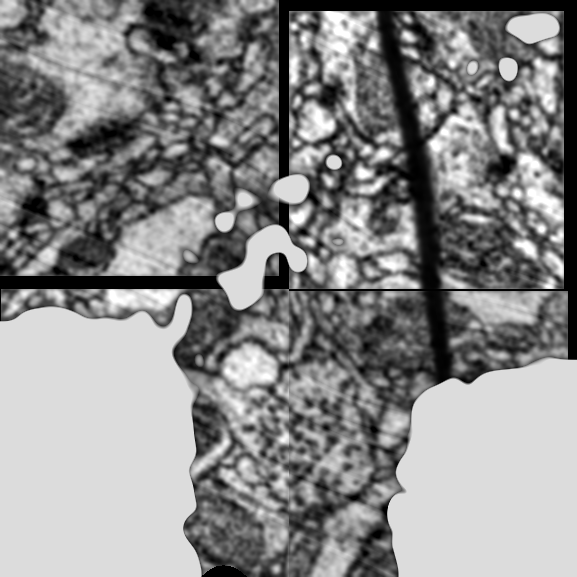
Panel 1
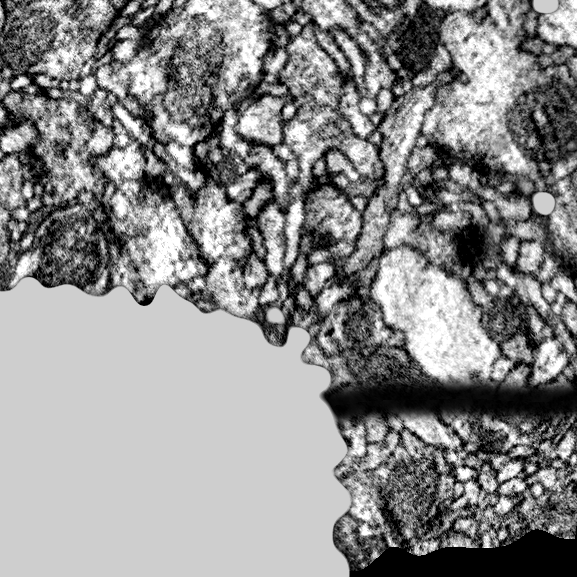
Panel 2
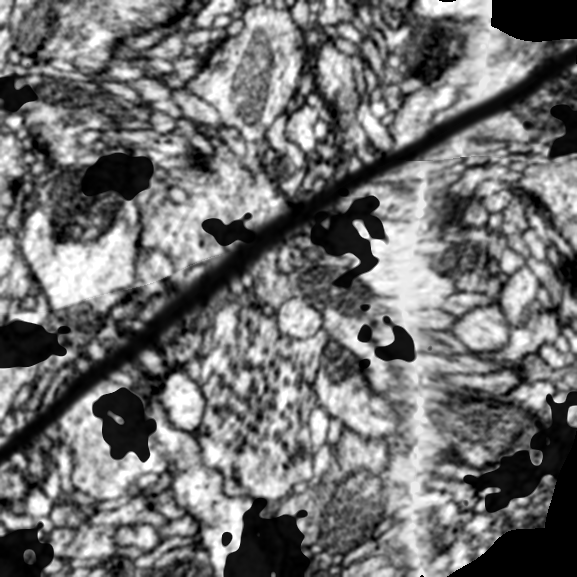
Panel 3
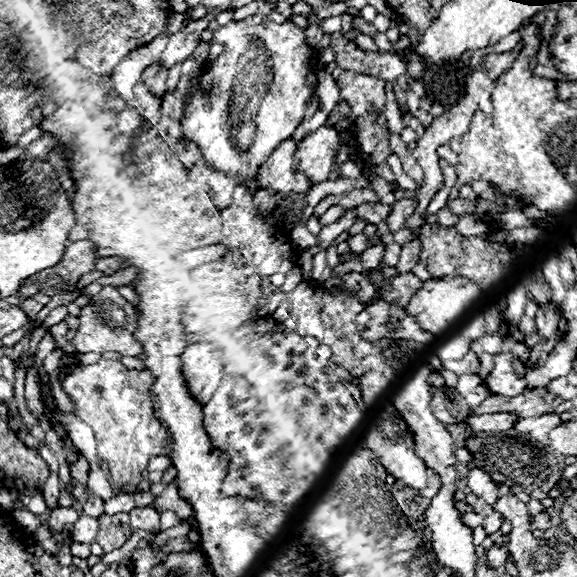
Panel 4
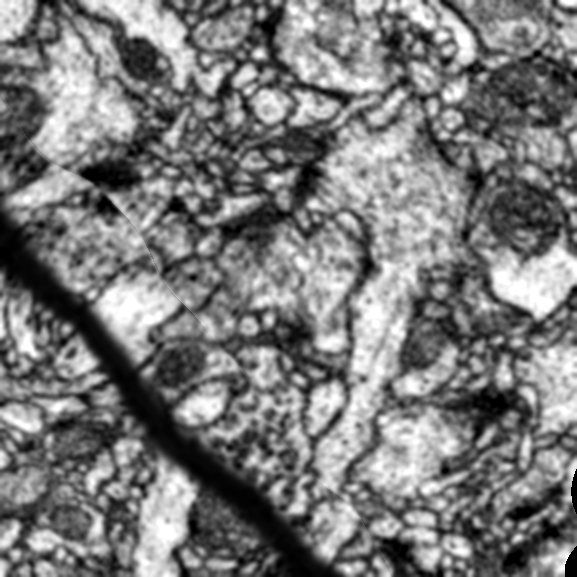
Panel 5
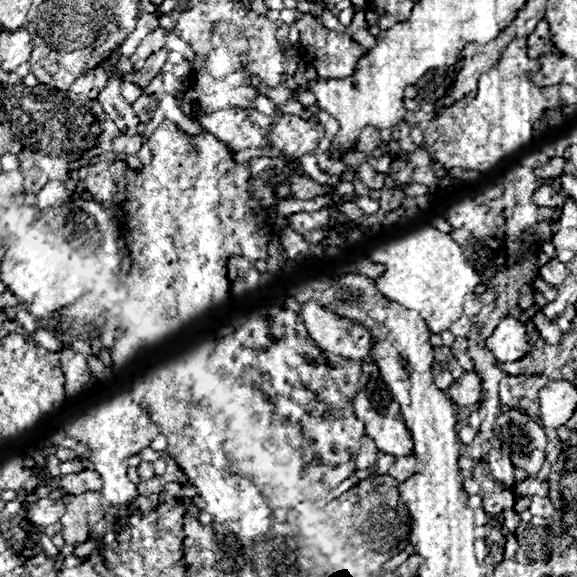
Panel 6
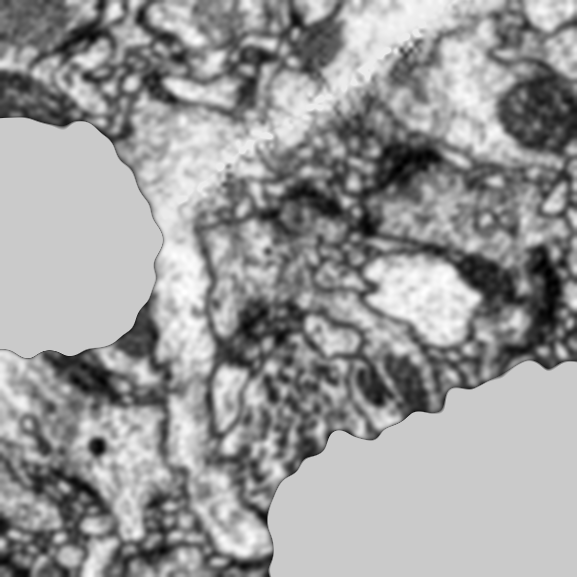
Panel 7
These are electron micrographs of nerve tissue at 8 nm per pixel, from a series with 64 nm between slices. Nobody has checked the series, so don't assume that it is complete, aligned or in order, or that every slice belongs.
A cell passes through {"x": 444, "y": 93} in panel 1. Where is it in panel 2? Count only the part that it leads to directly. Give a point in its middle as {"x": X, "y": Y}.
{"x": 87, "y": 85}

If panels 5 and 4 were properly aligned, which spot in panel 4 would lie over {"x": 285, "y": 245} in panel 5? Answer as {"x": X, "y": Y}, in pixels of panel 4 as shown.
{"x": 304, "y": 295}

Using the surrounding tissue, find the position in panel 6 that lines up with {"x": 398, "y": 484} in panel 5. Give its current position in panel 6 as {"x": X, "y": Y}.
{"x": 113, "y": 447}

